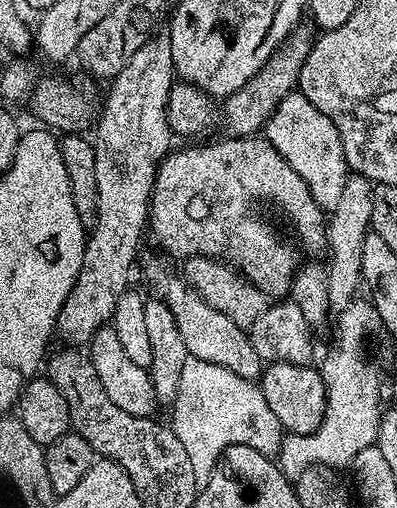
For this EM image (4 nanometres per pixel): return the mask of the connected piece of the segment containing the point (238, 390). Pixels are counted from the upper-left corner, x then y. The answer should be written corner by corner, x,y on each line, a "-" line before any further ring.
193,357
185,360
173,409
175,415
169,419
170,425
175,431
177,440
181,440
185,452
189,452
189,464
193,464
193,476
199,484
207,481
224,450
237,444
266,449
267,436
272,434
273,428
275,429
273,411
266,404
265,396
255,382
236,376
235,373
229,372
229,368
221,368
217,364
209,364
205,360
197,360

